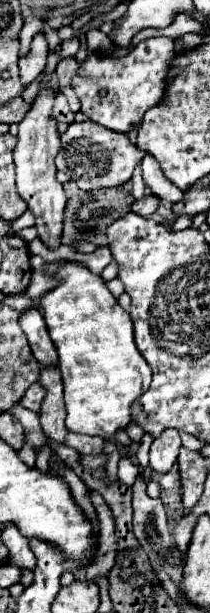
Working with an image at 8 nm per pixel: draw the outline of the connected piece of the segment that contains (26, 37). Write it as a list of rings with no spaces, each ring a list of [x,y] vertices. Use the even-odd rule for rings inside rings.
[[[36,16],[24,18],[24,26],[20,30],[20,54],[28,52],[32,38],[34,38],[34,34],[38,34],[42,30],[42,24],[44,24],[44,20],[40,20]]]

